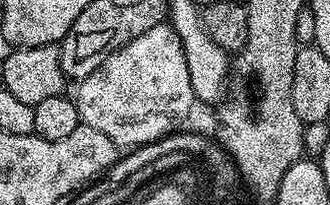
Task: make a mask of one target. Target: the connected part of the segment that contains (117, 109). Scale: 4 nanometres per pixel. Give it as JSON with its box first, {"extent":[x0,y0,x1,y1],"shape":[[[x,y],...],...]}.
{"extent":[75,22,195,149],"shape":[[[168,22],[155,25],[155,29],[147,29],[147,33],[139,33],[139,37],[127,41],[127,45],[111,53],[107,61],[99,65],[99,69],[95,69],[86,79],[80,80],[76,87],[75,102],[82,124],[91,129],[99,129],[103,137],[109,137],[121,149],[141,147],[164,135],[174,134],[184,124],[181,122],[188,117],[189,110],[195,107],[191,73],[187,73],[185,54]]]}

